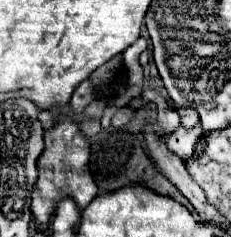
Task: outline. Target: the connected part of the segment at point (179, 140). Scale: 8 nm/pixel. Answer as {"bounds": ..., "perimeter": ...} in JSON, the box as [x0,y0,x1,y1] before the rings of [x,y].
{"bounds":[163,124,201,160],"perimeter":[[[197,124],[193,128],[179,126],[171,132],[165,132],[163,138],[165,138],[165,144],[169,150],[173,150],[177,156],[181,156],[181,160],[187,160],[187,156],[191,156],[193,148],[195,148],[199,134],[201,134],[201,124]]]}

